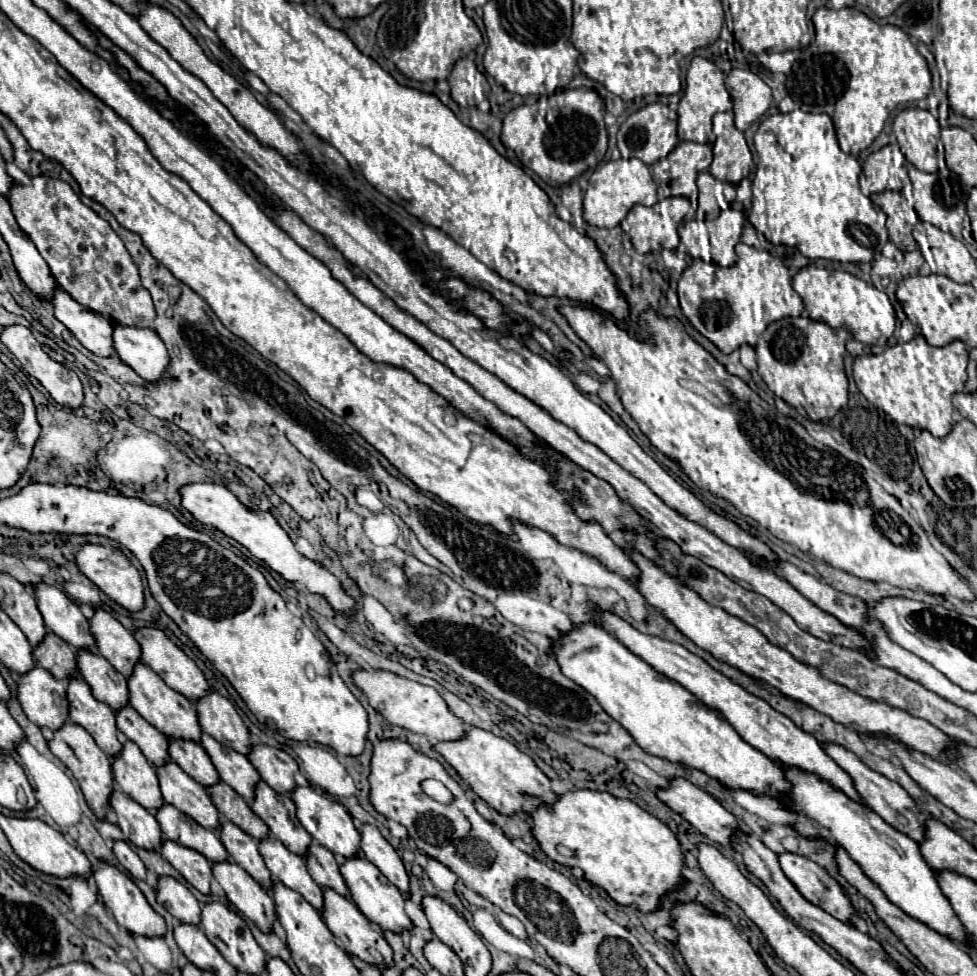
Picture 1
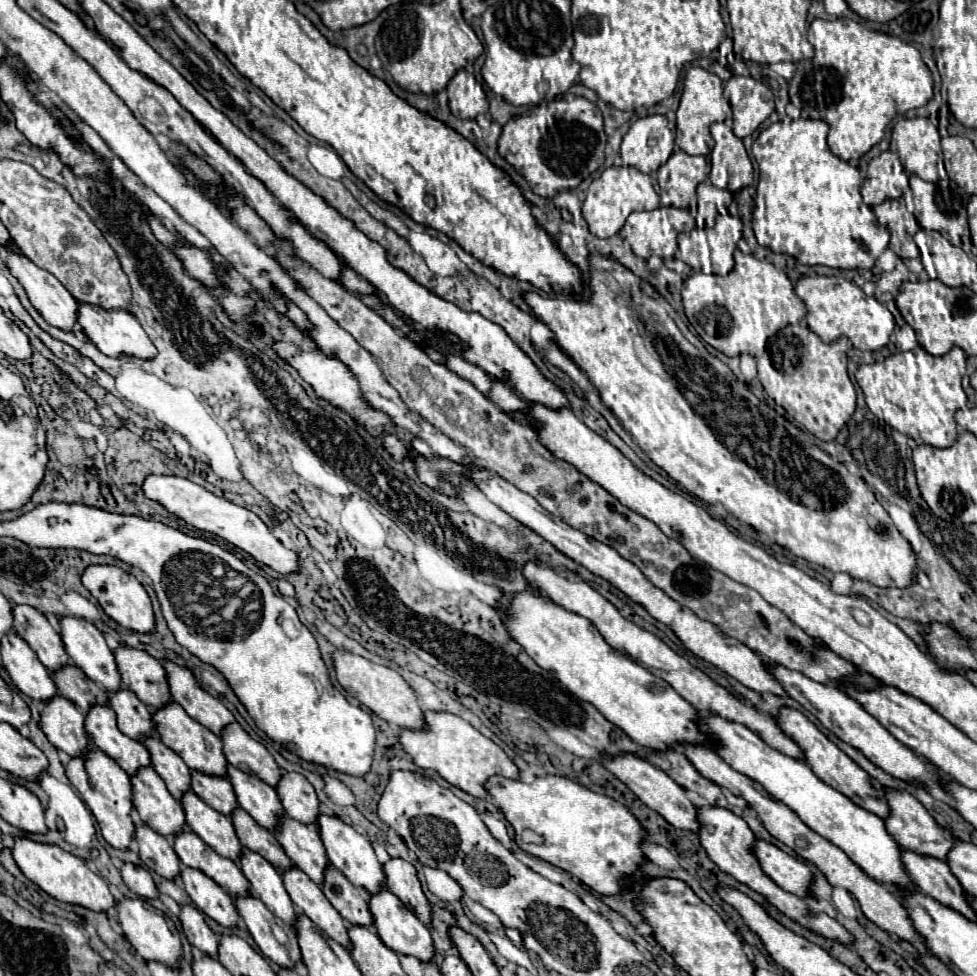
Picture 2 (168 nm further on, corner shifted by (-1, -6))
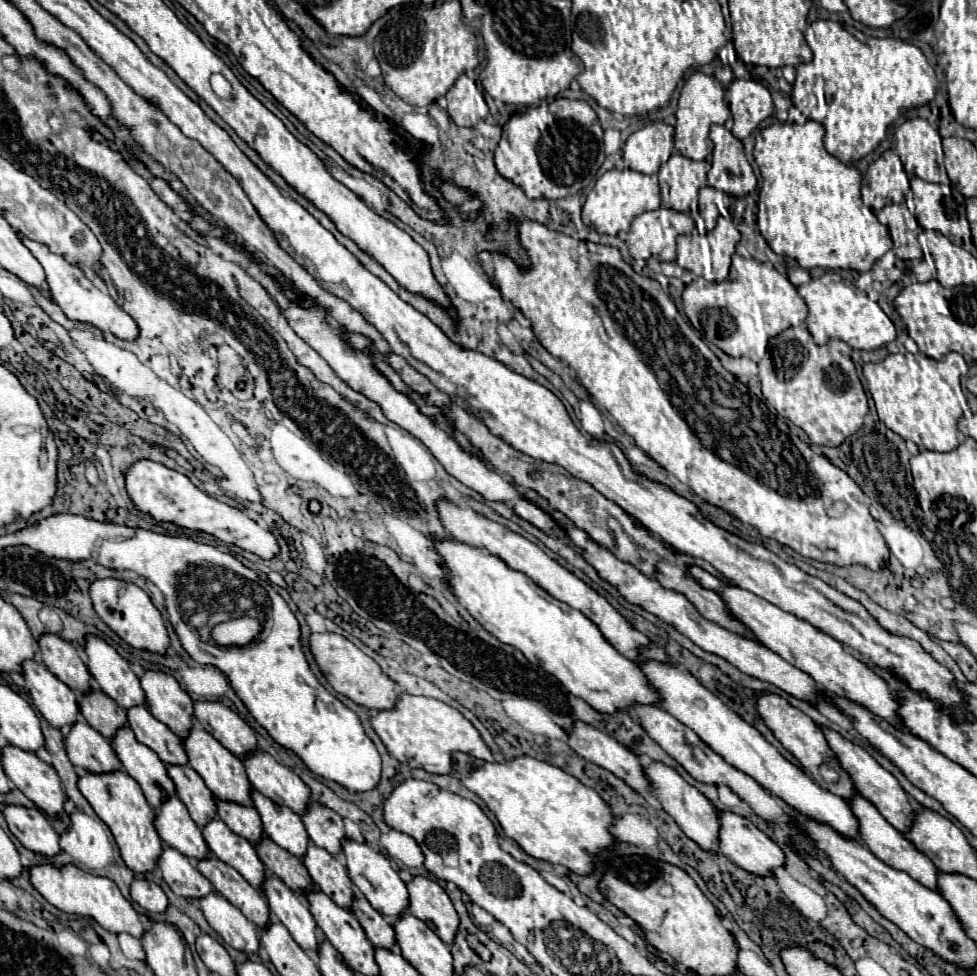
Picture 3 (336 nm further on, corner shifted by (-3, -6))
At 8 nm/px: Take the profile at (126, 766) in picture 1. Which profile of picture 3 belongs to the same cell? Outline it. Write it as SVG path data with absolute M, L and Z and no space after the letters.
M167 796L161 802L153 824L159 838L167 846L179 850L183 856L193 860L201 860L207 856L207 844L201 836L201 830L191 820L185 804L177 796Z

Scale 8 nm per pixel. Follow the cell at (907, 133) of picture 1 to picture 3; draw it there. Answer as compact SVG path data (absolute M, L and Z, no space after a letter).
M915 118L903 122L895 130L893 150L899 154L909 176L919 176L931 184L949 184L942 138L927 120Z

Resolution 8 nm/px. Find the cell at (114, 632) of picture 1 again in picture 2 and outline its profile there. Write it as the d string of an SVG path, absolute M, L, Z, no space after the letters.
M119 646L113 654L123 678L123 686L135 692L141 702L153 710L161 710L171 702L167 672L159 660L129 646Z

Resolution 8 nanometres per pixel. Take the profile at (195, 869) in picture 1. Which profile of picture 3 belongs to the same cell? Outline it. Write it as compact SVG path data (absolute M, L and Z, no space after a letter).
M211 892L199 900L199 908L205 914L211 928L233 948L247 954L259 948L259 928L249 922L241 910L237 910L225 896Z

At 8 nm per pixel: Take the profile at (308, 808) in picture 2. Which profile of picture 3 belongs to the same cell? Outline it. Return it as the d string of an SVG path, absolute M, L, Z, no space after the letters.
M309 802L305 814L301 814L301 820L313 844L325 848L331 854L341 852L341 840L345 838L345 828L337 812L319 802Z

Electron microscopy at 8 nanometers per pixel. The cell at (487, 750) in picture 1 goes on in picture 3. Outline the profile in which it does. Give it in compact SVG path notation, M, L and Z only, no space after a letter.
M401 694L397 706L393 710L377 712L377 716L371 718L371 724L387 746L389 754L411 768L421 768L431 774L451 774L455 770L455 752L463 752L485 762L495 762L479 730L459 710L433 698Z

